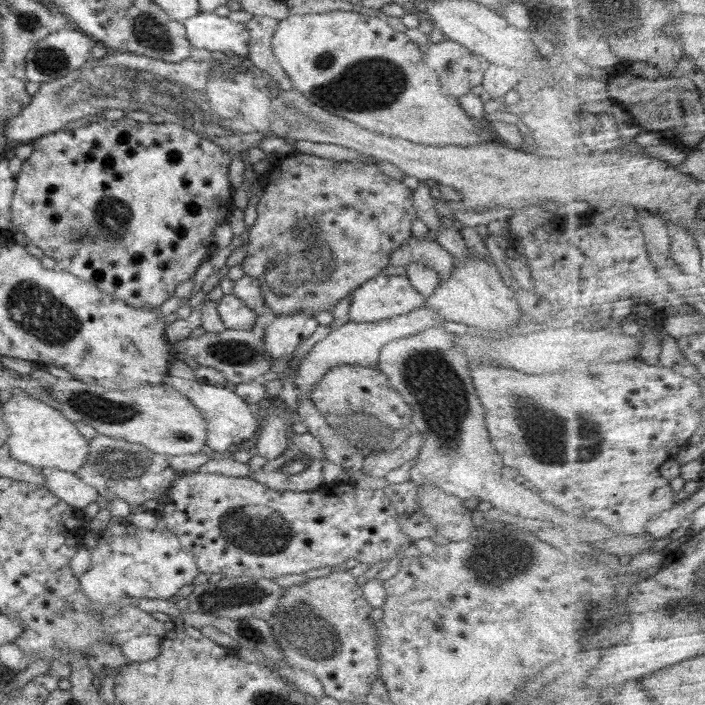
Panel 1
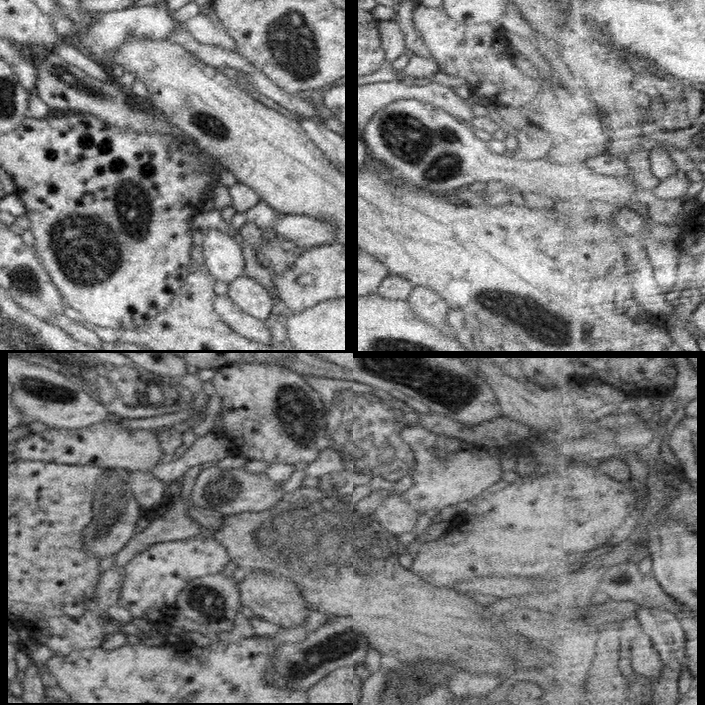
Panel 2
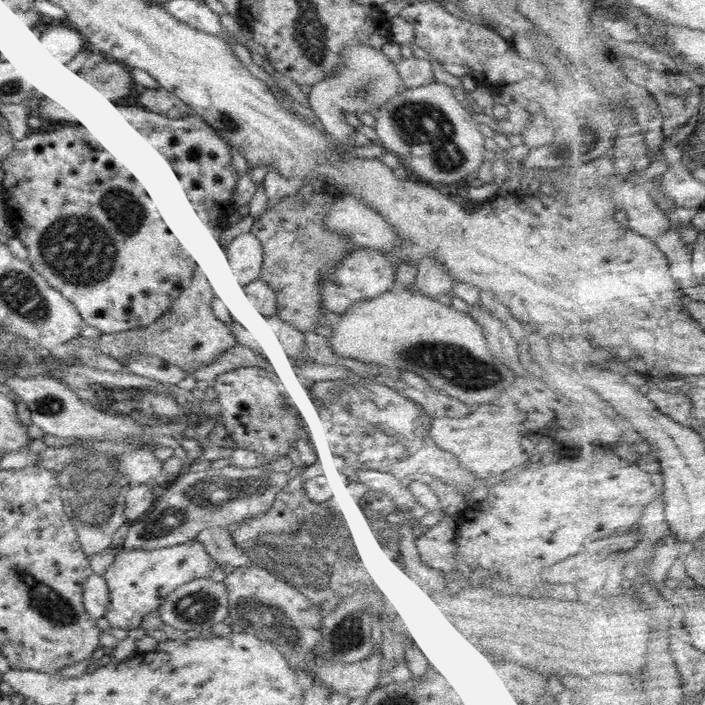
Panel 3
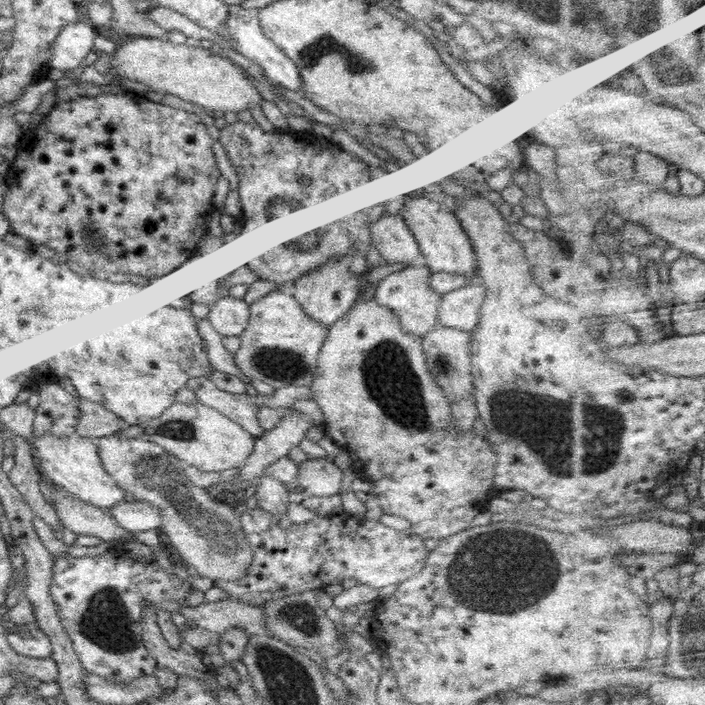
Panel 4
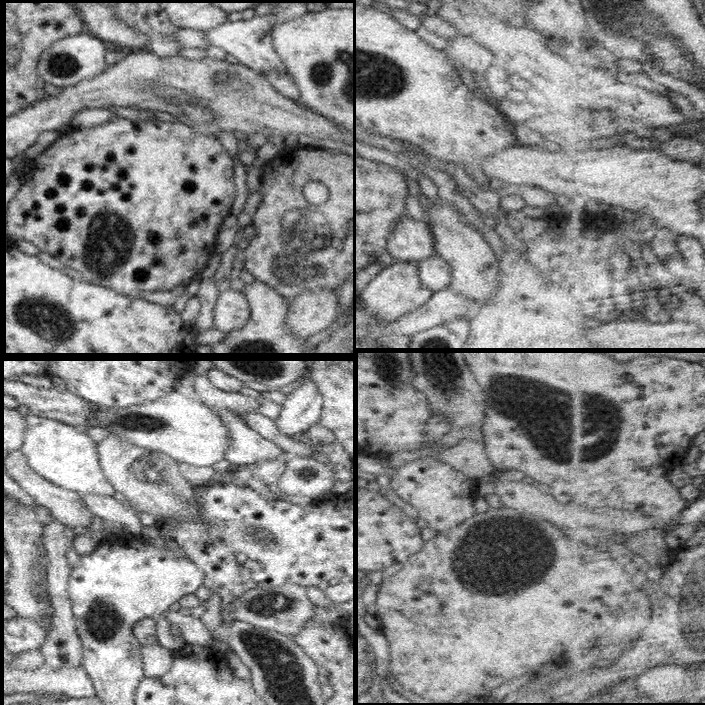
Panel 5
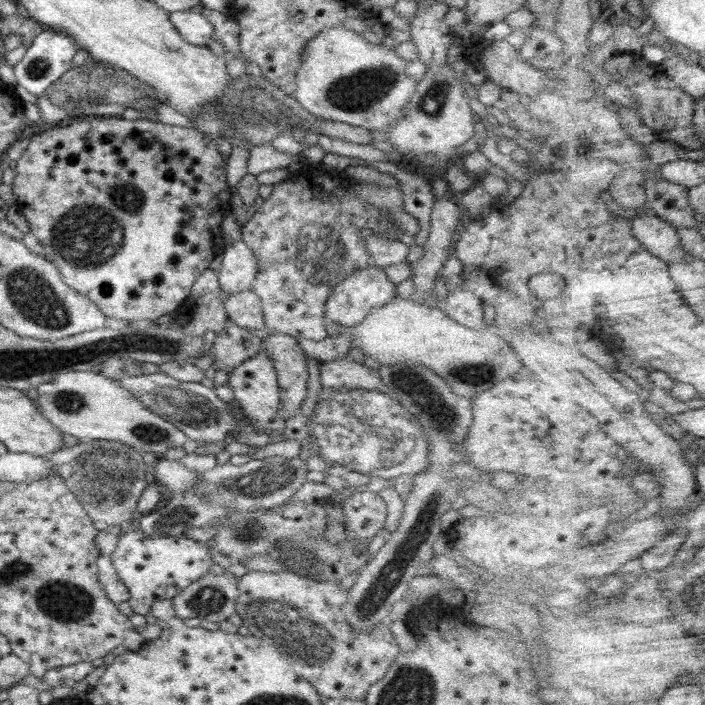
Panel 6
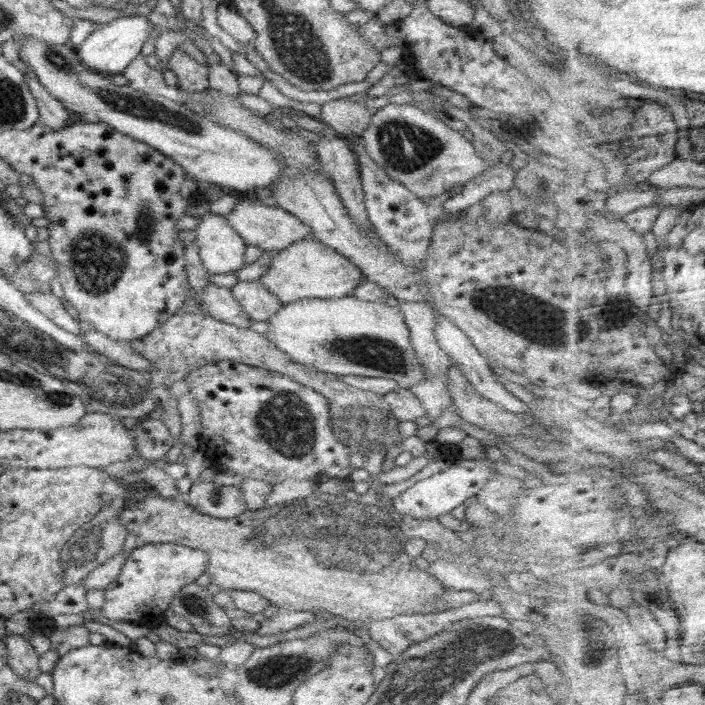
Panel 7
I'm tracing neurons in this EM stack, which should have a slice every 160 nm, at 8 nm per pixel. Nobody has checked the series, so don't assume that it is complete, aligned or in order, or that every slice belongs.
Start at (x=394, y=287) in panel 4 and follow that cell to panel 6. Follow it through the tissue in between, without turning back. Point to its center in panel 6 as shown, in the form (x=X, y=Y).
(x=366, y=289)

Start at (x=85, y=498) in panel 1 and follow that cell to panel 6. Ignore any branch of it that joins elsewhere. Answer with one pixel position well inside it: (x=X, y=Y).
(x=12, y=467)

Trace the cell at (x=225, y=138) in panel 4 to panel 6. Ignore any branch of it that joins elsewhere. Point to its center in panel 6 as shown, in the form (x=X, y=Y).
(x=307, y=237)

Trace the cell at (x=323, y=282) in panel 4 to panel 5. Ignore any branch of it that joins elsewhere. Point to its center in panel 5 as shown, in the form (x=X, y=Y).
(x=313, y=311)

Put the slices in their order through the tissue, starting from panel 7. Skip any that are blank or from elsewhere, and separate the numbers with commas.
7, 2, 3, 6, 1, 5, 4

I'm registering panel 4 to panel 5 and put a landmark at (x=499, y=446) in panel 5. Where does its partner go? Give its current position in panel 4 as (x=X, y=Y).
(x=501, y=463)

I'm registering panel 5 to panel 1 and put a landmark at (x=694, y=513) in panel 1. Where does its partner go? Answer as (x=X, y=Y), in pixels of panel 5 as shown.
(x=699, y=510)

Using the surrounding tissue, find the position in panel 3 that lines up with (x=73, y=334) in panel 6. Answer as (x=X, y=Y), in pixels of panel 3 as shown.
(x=64, y=341)

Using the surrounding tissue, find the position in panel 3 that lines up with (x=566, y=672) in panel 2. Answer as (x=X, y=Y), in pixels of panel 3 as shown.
(x=592, y=654)

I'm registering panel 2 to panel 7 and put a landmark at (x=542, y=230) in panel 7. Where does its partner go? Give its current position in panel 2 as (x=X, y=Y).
(x=547, y=228)

